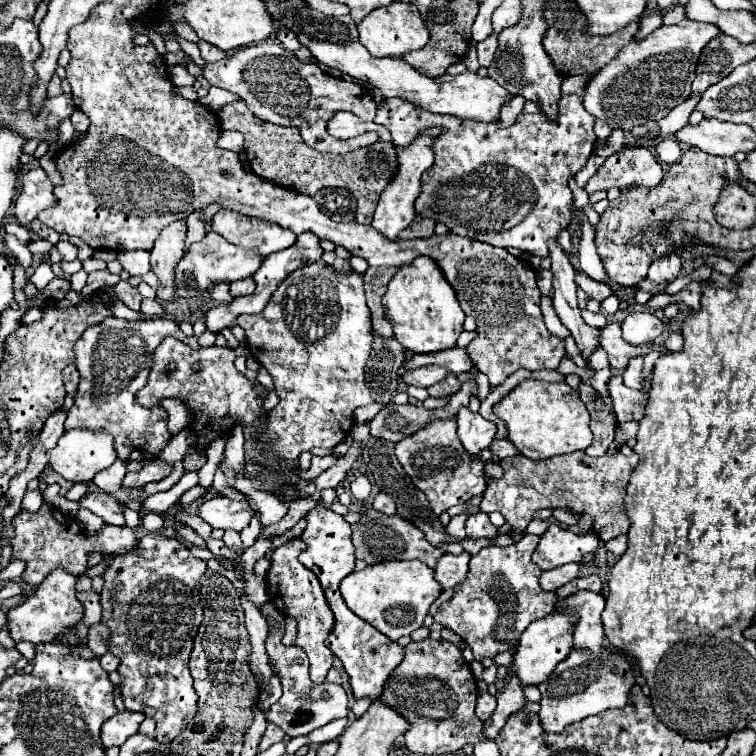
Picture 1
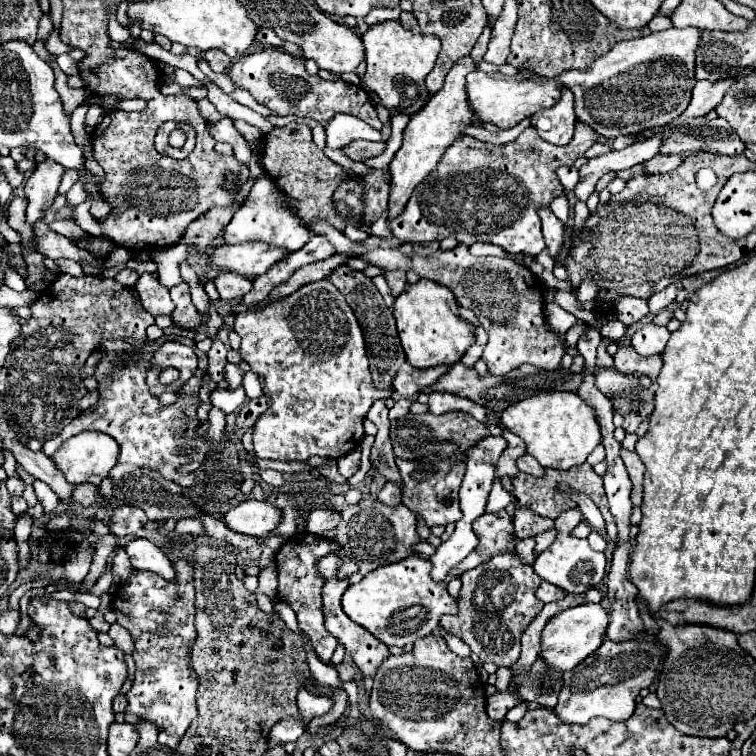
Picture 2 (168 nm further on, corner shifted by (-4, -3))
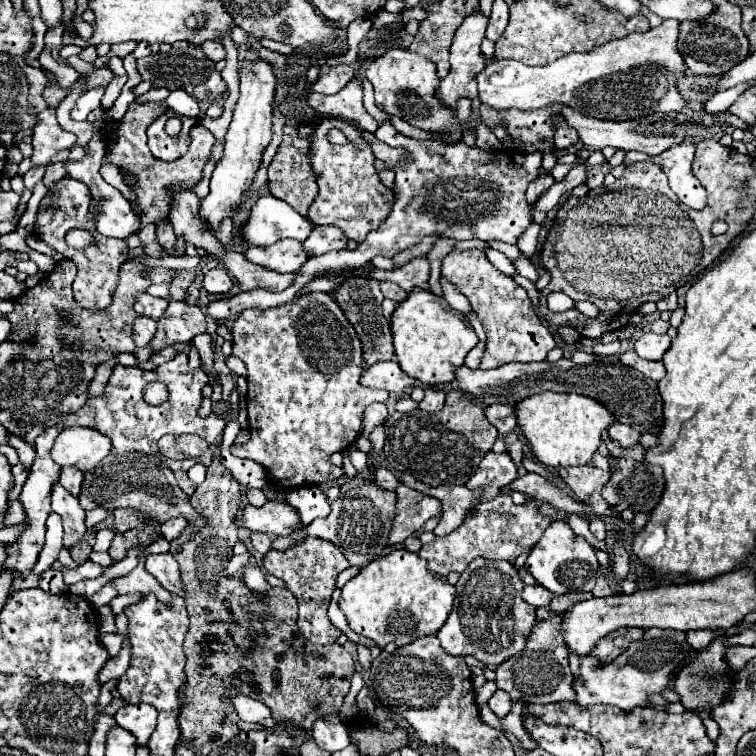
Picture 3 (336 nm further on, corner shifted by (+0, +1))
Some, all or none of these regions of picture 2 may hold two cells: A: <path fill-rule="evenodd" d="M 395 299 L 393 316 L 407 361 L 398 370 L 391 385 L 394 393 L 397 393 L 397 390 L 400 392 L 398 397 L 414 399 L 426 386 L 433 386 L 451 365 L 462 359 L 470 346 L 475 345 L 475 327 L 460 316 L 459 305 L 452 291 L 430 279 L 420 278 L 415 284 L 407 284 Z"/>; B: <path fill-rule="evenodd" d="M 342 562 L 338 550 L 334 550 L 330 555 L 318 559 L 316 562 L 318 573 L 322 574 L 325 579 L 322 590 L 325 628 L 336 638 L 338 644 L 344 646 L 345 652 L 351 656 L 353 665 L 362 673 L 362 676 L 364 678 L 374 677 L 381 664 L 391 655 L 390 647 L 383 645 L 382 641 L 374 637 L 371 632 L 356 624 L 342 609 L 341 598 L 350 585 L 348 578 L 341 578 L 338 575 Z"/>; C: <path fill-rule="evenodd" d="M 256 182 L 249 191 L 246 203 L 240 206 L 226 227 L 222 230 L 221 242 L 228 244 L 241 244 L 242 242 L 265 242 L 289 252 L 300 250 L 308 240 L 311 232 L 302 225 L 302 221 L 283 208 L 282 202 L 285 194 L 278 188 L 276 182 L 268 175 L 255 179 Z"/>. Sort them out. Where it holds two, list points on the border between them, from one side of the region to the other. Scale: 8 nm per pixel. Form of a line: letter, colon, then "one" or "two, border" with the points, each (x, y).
A: two, border (407, 361), (416, 368), (428, 368), (438, 364), (447, 364), (449, 366)
B: one
C: one

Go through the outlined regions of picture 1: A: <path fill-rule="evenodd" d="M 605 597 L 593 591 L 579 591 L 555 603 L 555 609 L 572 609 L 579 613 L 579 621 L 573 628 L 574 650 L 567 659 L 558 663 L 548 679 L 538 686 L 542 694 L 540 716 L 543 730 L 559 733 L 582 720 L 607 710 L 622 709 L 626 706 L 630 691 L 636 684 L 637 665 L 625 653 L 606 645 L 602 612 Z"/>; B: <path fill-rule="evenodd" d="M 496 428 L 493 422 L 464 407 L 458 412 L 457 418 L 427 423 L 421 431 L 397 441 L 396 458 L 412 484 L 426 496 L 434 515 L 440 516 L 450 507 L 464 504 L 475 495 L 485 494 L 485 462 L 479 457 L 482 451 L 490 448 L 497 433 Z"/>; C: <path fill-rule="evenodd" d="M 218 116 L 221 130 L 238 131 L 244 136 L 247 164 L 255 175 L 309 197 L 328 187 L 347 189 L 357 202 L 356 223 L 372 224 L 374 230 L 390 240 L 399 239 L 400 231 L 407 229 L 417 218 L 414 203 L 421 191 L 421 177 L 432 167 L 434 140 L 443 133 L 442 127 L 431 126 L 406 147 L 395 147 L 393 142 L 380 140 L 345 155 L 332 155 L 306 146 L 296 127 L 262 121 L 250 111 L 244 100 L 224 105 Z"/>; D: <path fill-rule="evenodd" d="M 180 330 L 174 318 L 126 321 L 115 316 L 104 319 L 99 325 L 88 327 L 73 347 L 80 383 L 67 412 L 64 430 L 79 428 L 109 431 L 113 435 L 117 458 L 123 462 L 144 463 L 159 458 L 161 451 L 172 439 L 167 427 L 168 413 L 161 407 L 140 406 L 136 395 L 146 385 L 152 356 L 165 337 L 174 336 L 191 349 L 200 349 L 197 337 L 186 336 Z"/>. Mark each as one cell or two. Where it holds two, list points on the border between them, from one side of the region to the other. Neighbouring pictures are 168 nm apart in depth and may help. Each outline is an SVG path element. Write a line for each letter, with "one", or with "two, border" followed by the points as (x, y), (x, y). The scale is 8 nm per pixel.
A: two, border (606, 645), (598, 654), (594, 654), (589, 649), (574, 649)
B: two, border (457, 418), (456, 434), (463, 449), (471, 457), (478, 459)
C: two, border (395, 147), (397, 169), (377, 199), (371, 223)
D: one

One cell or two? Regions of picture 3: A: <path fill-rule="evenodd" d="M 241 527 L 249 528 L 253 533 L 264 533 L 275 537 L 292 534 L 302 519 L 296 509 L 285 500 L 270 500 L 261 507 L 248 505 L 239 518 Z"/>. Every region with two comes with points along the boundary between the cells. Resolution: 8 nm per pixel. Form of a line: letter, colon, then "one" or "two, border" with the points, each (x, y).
A: one

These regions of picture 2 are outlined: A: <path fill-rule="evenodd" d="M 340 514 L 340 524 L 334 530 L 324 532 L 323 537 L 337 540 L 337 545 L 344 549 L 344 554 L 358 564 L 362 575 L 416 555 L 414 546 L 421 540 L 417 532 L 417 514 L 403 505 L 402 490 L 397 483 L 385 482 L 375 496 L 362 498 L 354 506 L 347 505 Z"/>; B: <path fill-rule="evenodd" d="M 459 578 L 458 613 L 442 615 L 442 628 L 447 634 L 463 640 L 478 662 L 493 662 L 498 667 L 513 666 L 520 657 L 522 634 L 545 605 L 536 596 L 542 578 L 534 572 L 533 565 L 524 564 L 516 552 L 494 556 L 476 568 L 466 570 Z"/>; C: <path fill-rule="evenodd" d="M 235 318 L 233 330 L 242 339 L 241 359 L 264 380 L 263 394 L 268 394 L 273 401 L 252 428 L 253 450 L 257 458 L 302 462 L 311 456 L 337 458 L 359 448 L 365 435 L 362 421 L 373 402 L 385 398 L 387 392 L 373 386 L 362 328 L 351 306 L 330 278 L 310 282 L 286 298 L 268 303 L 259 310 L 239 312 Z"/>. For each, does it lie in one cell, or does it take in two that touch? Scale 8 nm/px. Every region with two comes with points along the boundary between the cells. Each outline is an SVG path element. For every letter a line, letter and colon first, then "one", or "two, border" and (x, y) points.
A: two, border (376, 495), (379, 500), (390, 507), (401, 503)
B: one
C: one

